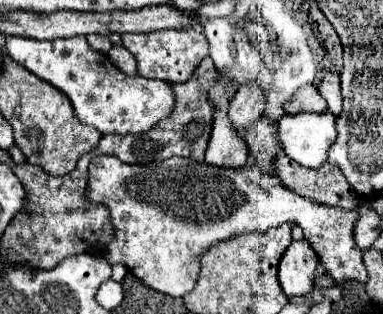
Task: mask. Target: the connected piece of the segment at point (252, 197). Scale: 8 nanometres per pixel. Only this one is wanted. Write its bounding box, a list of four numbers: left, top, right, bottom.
[85,155,367,297]

